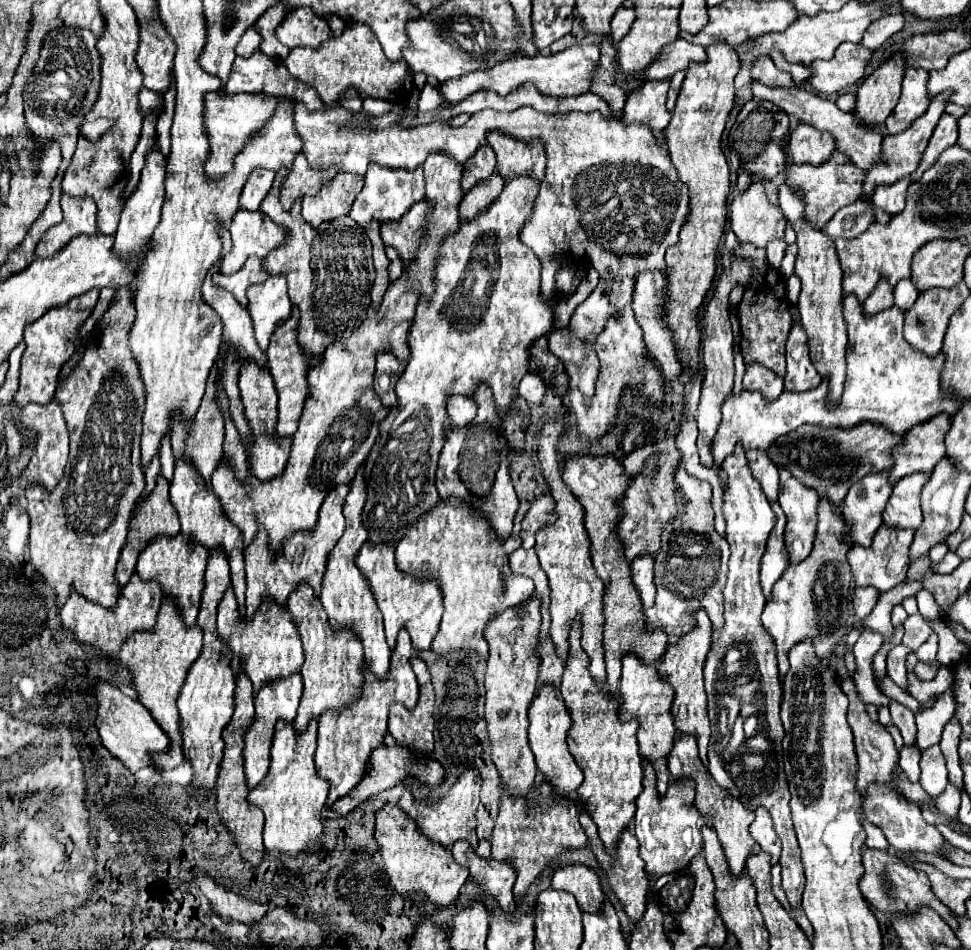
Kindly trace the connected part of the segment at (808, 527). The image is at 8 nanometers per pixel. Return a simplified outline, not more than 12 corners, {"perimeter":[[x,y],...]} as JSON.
{"perimeter":[[787,470],[777,502],[787,516],[789,564],[809,556],[819,496]]}

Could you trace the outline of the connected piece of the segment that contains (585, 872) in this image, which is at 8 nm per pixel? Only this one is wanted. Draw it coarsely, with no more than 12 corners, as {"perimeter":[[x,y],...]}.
{"perimeter":[[563,866],[553,888],[577,898],[583,912],[601,914],[605,894],[587,866]]}

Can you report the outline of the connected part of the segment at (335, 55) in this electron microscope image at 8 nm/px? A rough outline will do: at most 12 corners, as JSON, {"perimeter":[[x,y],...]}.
{"perimeter":[[365,24],[293,48],[289,72],[335,108],[347,88],[401,104],[405,60],[385,58]]}

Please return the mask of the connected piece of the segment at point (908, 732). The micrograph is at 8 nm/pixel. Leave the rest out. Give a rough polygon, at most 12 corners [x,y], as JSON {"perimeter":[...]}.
{"perimeter":[[889,708],[905,744],[915,744],[915,718],[909,708]]}

